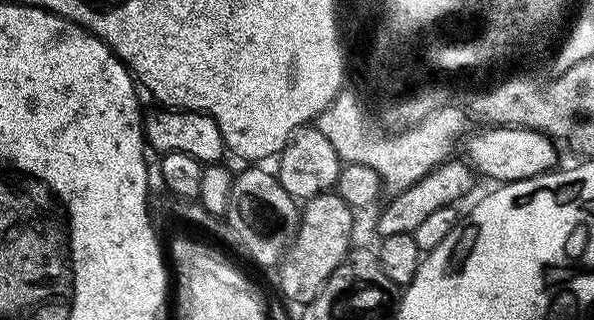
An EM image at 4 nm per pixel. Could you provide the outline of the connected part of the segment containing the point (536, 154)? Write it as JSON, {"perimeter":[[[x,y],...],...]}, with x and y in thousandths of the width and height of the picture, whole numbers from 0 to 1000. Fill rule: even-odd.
{"perimeter":[[[811,397],[806,416],[793,413],[783,431],[788,506],[800,544],[827,553],[832,572],[874,566],[931,531],[941,513],[941,456],[901,403],[864,397]]]}

